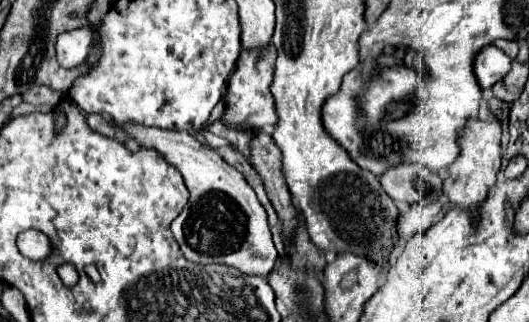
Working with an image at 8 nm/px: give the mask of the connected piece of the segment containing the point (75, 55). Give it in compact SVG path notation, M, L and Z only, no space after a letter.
M79 28L79 30L69 30L63 32L57 40L57 60L65 68L75 68L81 62L85 62L89 54L93 32L89 28Z

